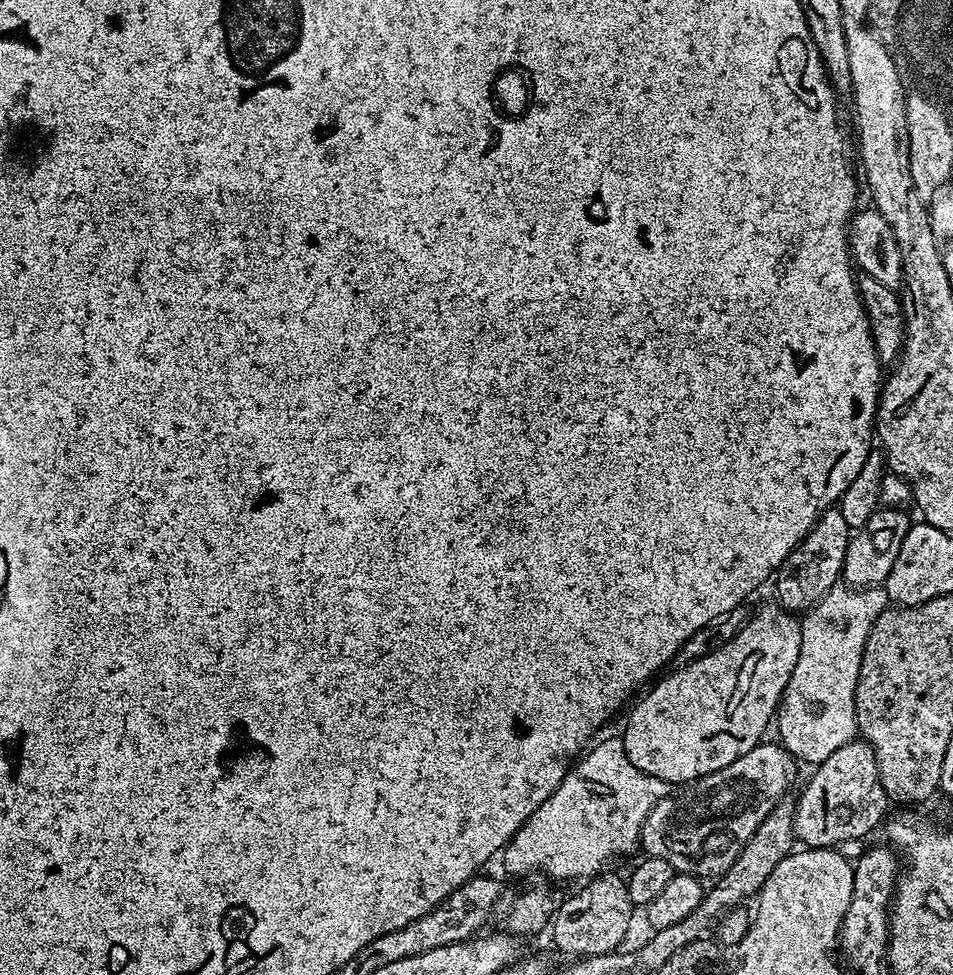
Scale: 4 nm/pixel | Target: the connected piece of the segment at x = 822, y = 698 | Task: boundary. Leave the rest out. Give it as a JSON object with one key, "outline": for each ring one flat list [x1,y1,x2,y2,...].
{"outline":[[841,582,833,586,813,608,803,613,800,620,802,650,798,662,794,662,794,674,780,699,779,709,774,717,774,728,780,731,779,743,797,761,805,760,809,766,826,762,838,746,846,746,857,739,856,726,856,683,862,666,862,654,872,624,880,613,889,607,888,591,878,588,850,588]]}

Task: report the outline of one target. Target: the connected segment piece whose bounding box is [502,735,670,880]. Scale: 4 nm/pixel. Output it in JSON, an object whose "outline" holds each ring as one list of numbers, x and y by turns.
{"outline":[[619,735,612,736,601,744,593,743,568,769,558,790,554,790,554,794,550,794,550,798,546,798,546,802,542,802,542,806,538,806,538,810,530,814,528,821,502,849,504,868,512,876,524,876,527,872,545,872,546,875,557,876,560,880,576,880,579,876,591,878,605,867,603,864,607,860,639,845,640,831,650,810,654,810,656,803,669,794,670,786,665,780,638,770,638,766,634,766,634,762,626,758,624,741]]}

